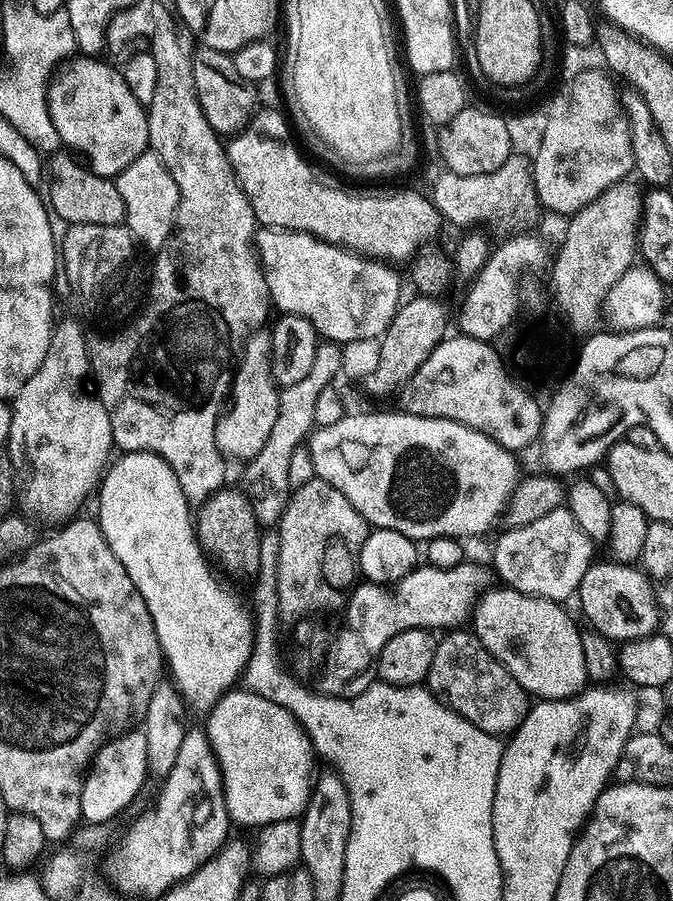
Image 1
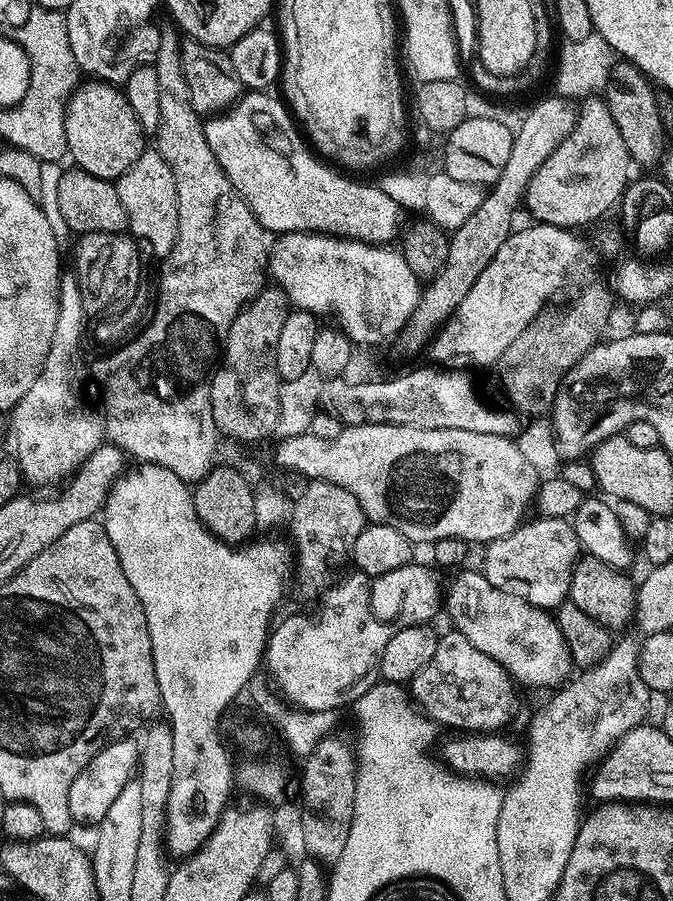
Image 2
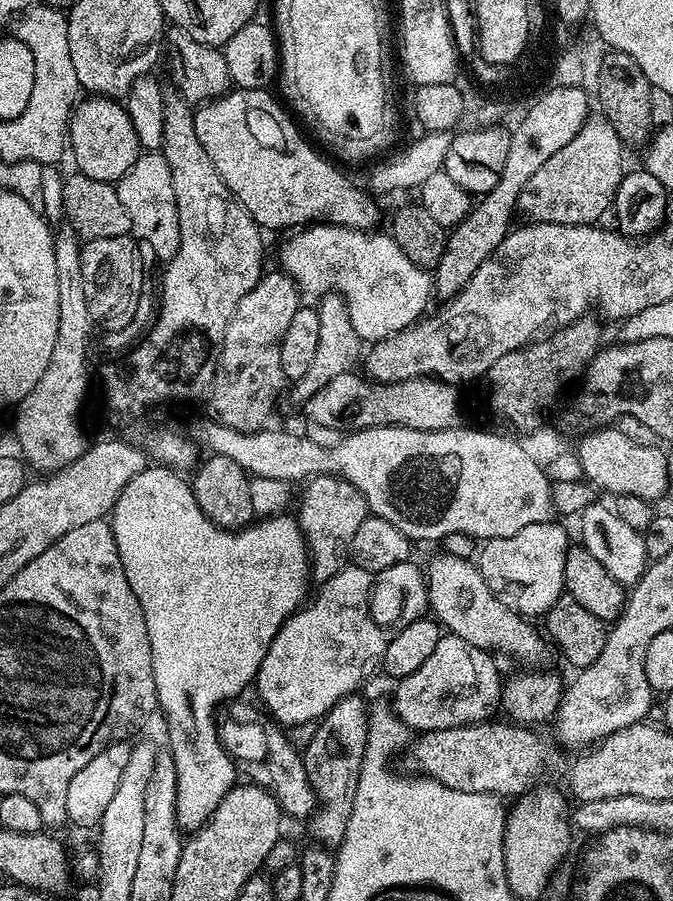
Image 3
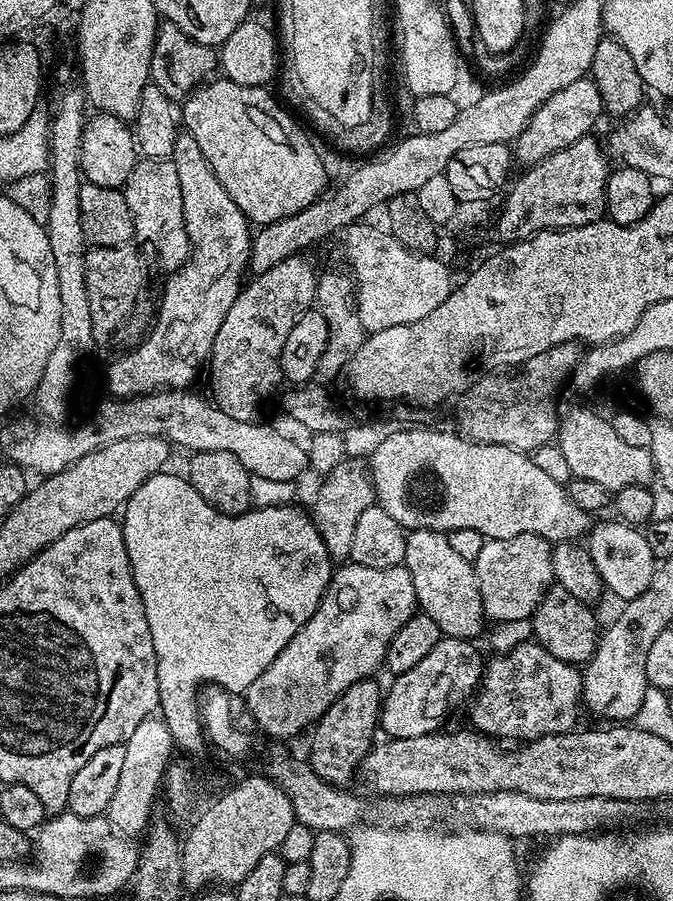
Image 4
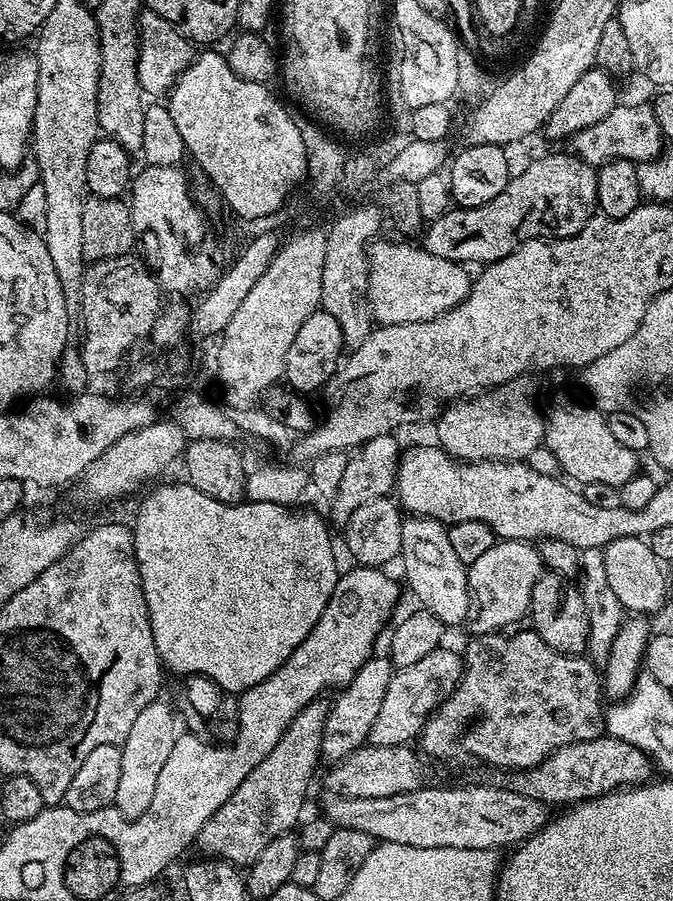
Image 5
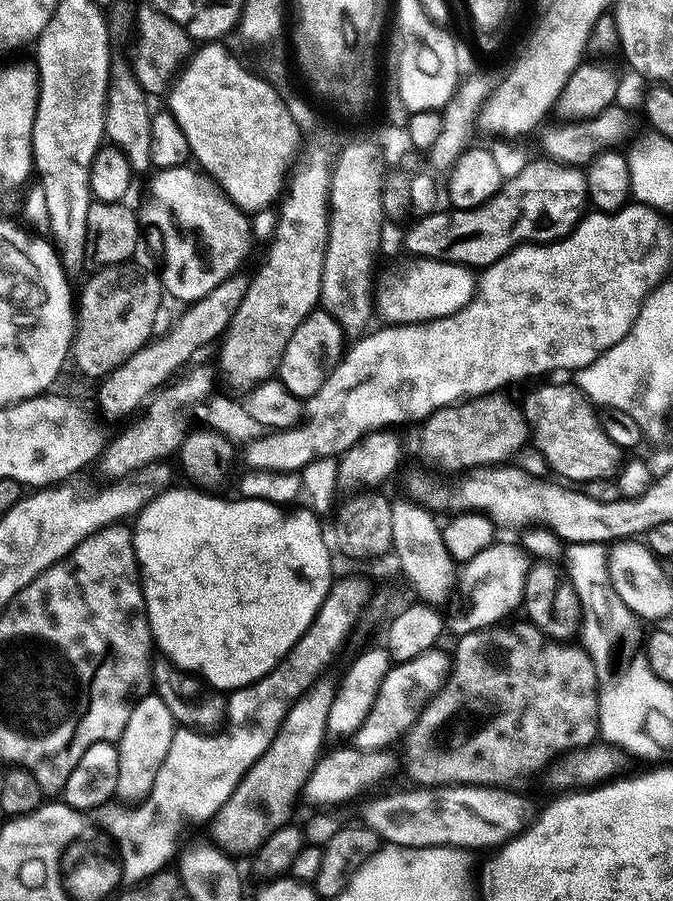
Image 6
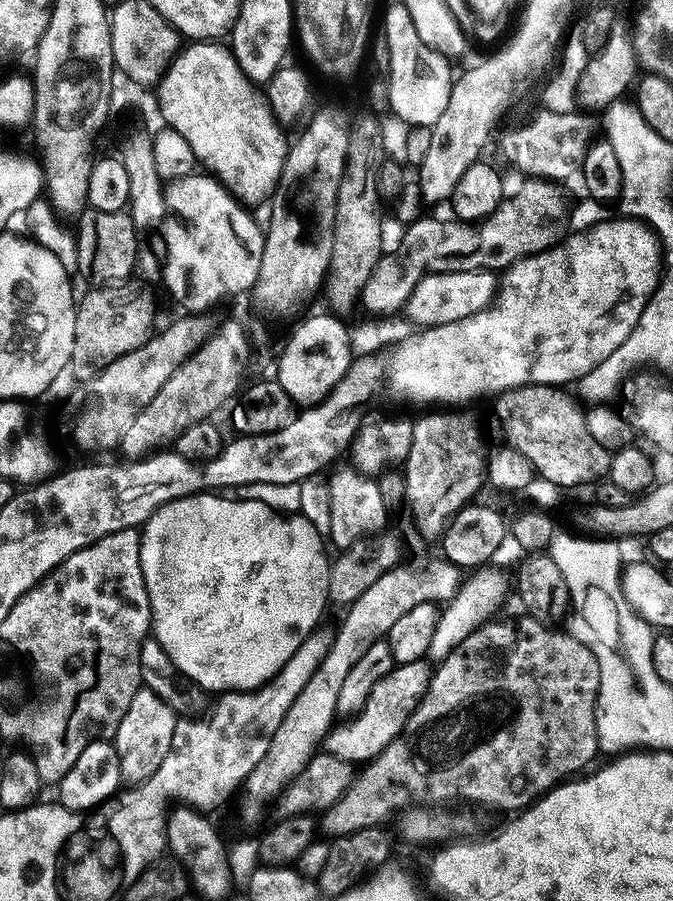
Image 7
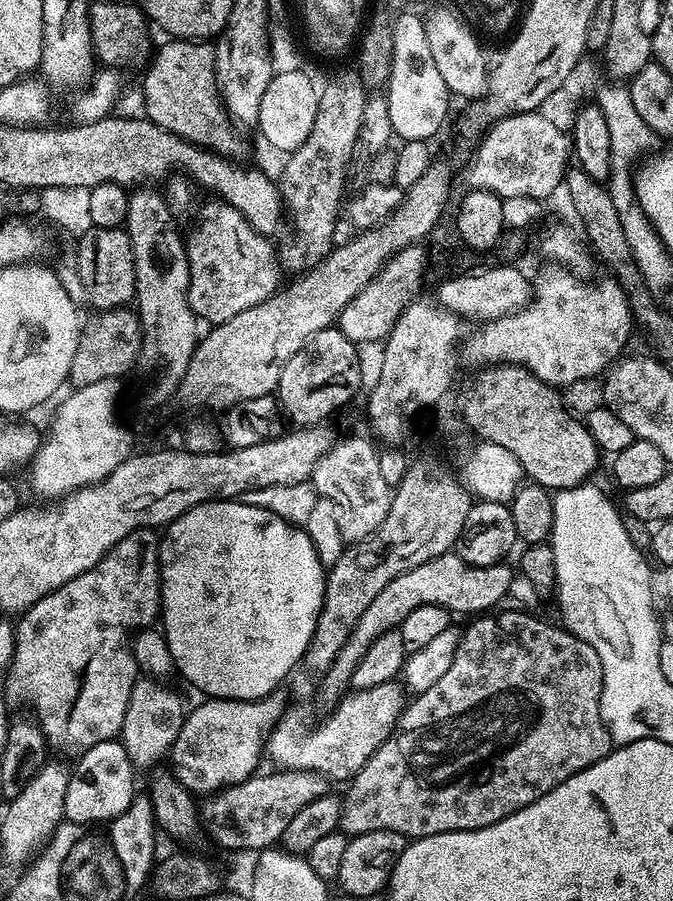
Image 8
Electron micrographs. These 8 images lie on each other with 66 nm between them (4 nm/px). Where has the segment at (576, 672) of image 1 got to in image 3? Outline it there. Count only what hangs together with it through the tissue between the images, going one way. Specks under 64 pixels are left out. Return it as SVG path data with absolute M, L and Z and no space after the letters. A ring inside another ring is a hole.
M439 554L429 562L428 568L426 564L426 579L428 581L428 607L431 615L451 635L458 638L466 638L466 642L470 642L479 648L486 648L493 654L501 654L505 652L508 656L513 656L516 660L521 660L521 665L536 666L540 659L544 656L544 636L545 633L535 628L535 623L530 622L529 617L520 615L511 604L504 603L500 597L495 596L486 586L486 582L482 578L479 567L472 560L463 560L462 558L454 558L447 554Z

